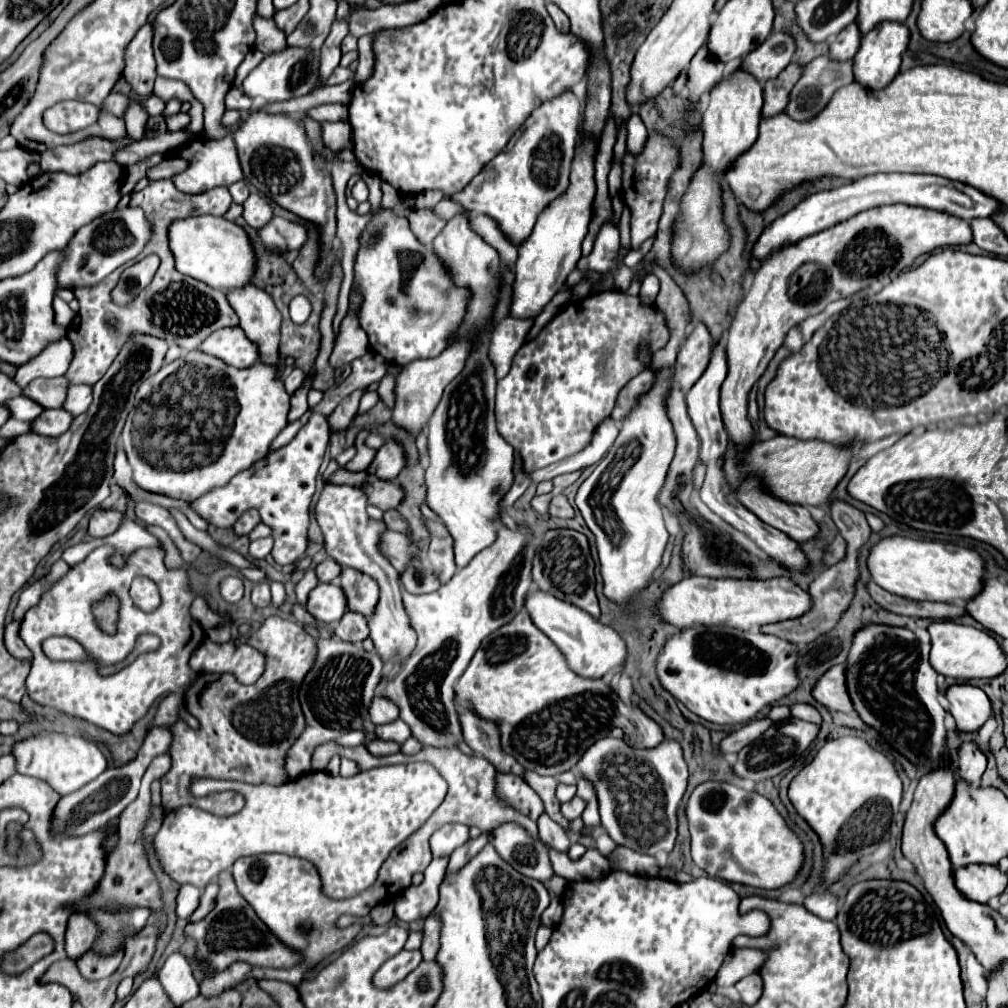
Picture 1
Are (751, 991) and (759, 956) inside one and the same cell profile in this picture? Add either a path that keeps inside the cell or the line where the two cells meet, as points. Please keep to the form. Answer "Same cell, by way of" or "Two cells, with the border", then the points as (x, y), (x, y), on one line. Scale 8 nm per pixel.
Two cells, with the border (733, 990), (734, 986), (738, 982), (741, 982), (741, 979), (744, 979), (745, 977), (752, 975), (753, 973), (759, 972)

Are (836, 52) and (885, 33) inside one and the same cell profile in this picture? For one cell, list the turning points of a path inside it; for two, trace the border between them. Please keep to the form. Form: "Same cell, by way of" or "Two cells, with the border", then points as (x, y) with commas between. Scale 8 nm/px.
Two cells, with the border (854, 58), (854, 56), (857, 54), (857, 51), (859, 51), (859, 47), (861, 46), (862, 36)

